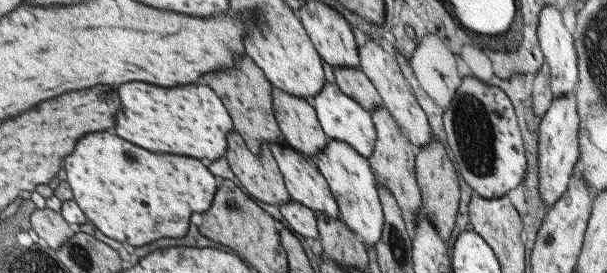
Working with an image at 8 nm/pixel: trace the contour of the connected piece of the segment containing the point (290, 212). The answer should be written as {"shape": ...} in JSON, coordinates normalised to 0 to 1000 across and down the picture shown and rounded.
{"shape":[[[478,733],[460,755],[465,799],[478,828],[478,842],[496,857],[507,883],[526,872],[521,780],[498,744]]]}

